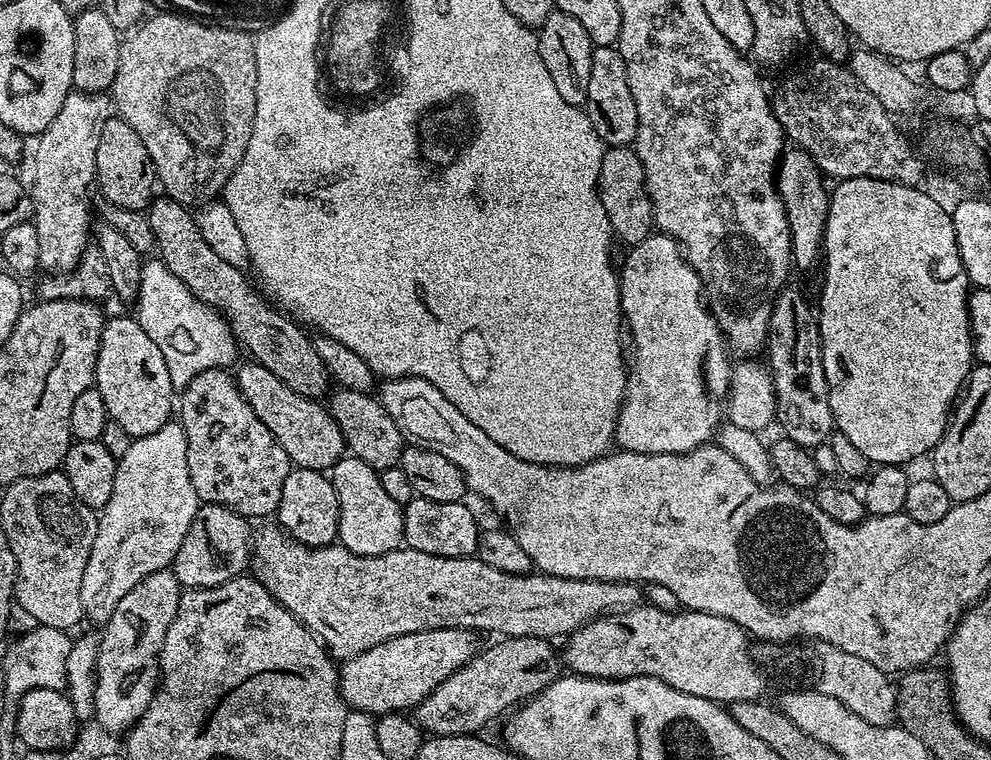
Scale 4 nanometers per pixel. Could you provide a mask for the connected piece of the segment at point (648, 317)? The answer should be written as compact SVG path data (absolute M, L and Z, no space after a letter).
M653 234L631 245L627 251L624 265L618 268L620 311L627 327L628 324L632 327L636 349L630 352L630 371L616 423L615 443L623 451L646 454L648 457L692 452L713 439L712 424L716 422L717 397L723 392L727 380L724 355L729 349L720 327L716 325L716 319L708 311L700 275L688 265L675 238Z

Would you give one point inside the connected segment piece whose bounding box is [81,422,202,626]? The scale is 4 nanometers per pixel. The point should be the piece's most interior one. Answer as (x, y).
(153, 503)

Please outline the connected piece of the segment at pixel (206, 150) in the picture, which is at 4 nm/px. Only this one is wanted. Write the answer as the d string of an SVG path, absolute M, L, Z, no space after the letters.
M162 12L141 20L123 37L110 100L115 111L120 111L119 119L134 126L142 138L142 146L146 146L156 168L159 187L164 187L163 195L185 206L203 206L223 193L230 174L246 154L256 117L257 86L256 45L247 31L206 26Z

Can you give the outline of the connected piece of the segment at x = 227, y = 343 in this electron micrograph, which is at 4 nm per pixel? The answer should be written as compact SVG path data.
M153 258L142 263L140 292L134 301L137 322L150 334L151 340L166 358L172 387L184 389L198 374L211 368L224 368L236 356L238 343L227 320L209 304L203 304L174 274L170 274L164 261Z

